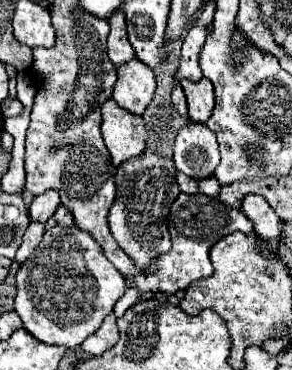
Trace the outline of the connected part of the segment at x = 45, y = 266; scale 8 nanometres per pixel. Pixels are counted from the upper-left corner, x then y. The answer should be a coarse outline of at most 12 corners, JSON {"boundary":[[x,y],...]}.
{"boundary":[[78,225],[48,229],[16,273],[16,313],[78,347],[126,279]]}

